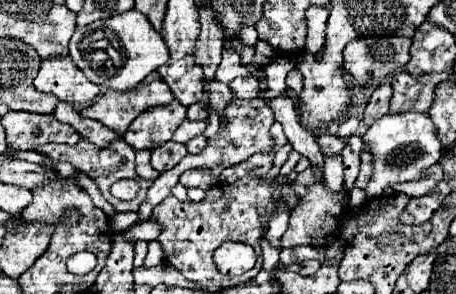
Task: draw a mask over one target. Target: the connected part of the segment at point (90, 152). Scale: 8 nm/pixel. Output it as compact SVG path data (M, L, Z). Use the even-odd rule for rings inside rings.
M81 139L81 143L77 143L77 147L65 147L65 145L47 143L47 145L37 147L35 151L41 153L41 155L51 157L53 161L69 161L77 171L89 175L89 177L97 183L101 195L115 207L115 211L137 211L139 205L145 201L147 189L153 185L151 181L145 181L145 179L139 179L139 177L137 177L137 173L135 173L135 149L129 147L123 139L119 139L117 143L111 143L111 147L107 147L107 149L97 149L97 147L95 147L93 143L89 143L87 139ZM117 179L137 179L137 181L139 181L141 189L139 189L139 193L137 193L137 197L135 197L133 201L117 201L115 197L111 197L109 187L111 187Z

